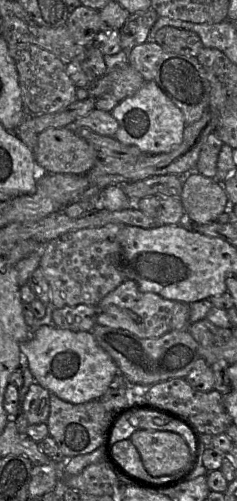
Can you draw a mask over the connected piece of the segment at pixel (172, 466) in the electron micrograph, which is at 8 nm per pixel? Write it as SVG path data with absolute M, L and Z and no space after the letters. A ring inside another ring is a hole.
M138 430L130 439L140 454L146 471L153 477L165 477L164 481L179 478L191 465L192 456L188 444L183 438L173 432Z

